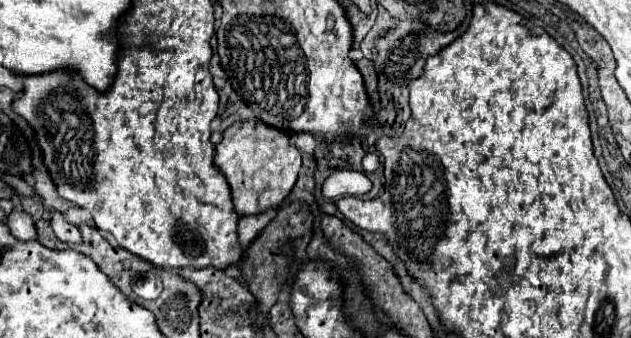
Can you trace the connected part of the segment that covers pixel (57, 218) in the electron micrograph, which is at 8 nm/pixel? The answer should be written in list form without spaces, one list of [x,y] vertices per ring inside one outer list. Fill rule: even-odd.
[[[52,210],[52,212],[46,214],[46,218],[50,220],[50,226],[52,226],[54,234],[56,234],[60,240],[64,240],[64,242],[72,242],[72,244],[80,244],[80,242],[82,242],[80,228],[74,226],[74,224],[70,224],[70,222],[66,222],[64,216],[62,216],[60,212]]]

